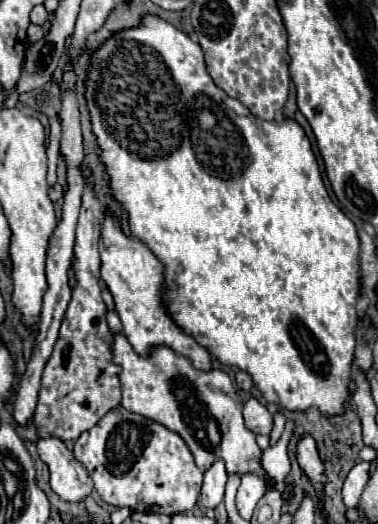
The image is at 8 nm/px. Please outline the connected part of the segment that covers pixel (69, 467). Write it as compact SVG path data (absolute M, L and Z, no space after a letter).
M39 439L37 451L49 465L51 489L67 503L81 503L93 493L93 481L87 469L75 459L59 439Z

